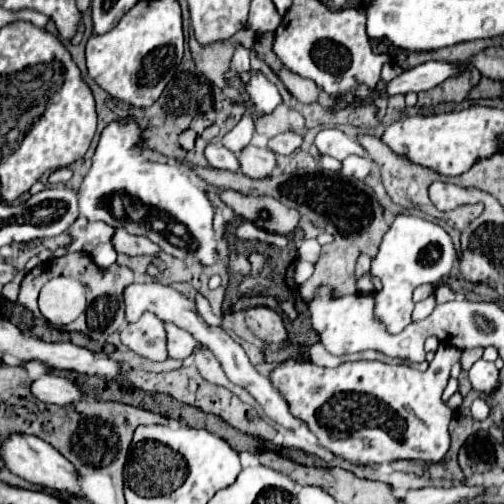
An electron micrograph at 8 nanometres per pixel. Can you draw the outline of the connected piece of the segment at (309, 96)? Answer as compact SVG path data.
M282 66L282 68L278 70L278 78L284 82L284 86L288 88L288 92L290 92L296 100L300 100L300 102L304 102L304 104L316 102L316 98L318 98L318 86L316 86L312 80L294 74L294 72L288 70L286 66Z

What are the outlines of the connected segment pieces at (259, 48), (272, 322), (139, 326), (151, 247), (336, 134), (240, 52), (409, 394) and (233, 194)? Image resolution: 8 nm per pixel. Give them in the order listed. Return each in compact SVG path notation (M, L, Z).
M272 32L258 34L256 44L254 44L254 50L258 52L258 58L262 58L274 70L274 74L276 74L276 54L272 52L272 40L274 40L274 34Z
M248 308L246 310L246 324L248 328L264 342L272 342L272 344L280 344L282 340L286 340L286 328L282 318L270 310L270 308Z
M144 314L136 324L128 324L122 332L122 342L142 358L162 362L168 358L166 330L154 314Z
M116 230L116 234L112 236L112 246L116 252L122 252L126 256L154 256L156 252L160 252L160 248L154 242L148 242L148 238L128 234L126 230Z
M338 128L320 130L316 134L316 138L314 138L314 146L318 148L318 152L328 154L328 156L332 156L336 160L344 160L350 154L356 154L356 156L366 154L366 150L352 136L346 136Z
M238 44L236 50L234 50L234 56L232 56L232 68L238 72L242 82L248 82L250 78L248 71L251 69L250 58L248 58L248 50L246 50L242 44Z
M440 346L434 360L426 372L420 372L406 364L384 364L378 360L372 362L344 362L338 368L320 368L308 360L288 358L278 368L270 372L272 386L284 394L290 404L292 414L304 418L312 434L320 440L324 448L332 454L342 456L350 462L392 462L392 460L424 460L438 462L450 448L448 424L452 420L452 410L442 402L442 392L446 386L444 372L450 372L452 364L460 360L460 350L454 346Z
M222 190L220 200L244 220L274 234L290 234L300 220L300 214L294 208L288 208L270 196L246 196L236 190Z

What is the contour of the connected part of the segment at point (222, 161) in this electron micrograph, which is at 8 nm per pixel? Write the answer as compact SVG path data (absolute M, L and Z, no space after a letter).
M210 142L204 148L204 156L206 156L206 160L212 168L224 168L224 170L232 170L232 172L240 170L240 164L238 164L238 158L234 156L234 152L224 148L222 144L212 144Z

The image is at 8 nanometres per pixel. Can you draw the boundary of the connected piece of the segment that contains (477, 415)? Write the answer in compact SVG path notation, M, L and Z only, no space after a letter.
M474 400L472 402L472 418L474 420L478 420L478 422L482 422L482 420L486 420L488 416L490 416L490 412L492 412L492 408L490 408L490 404L488 402L480 402L480 400Z

